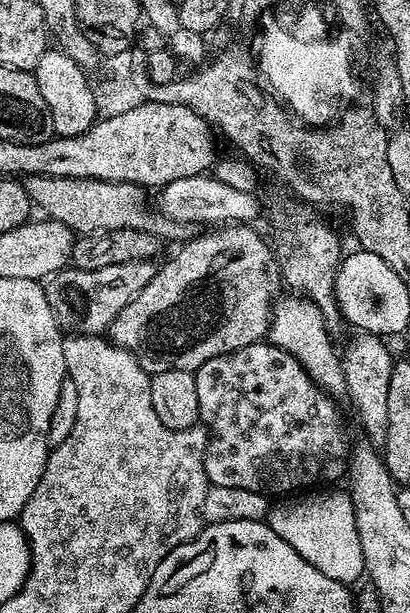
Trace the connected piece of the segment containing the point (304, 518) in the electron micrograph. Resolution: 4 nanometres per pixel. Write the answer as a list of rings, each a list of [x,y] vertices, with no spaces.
[[[315,488],[284,497],[270,507],[265,519],[268,526],[300,554],[313,568],[325,572],[329,580],[352,584],[364,577],[365,556],[361,552],[361,536],[357,536],[357,518],[353,512],[353,500],[346,489]]]

